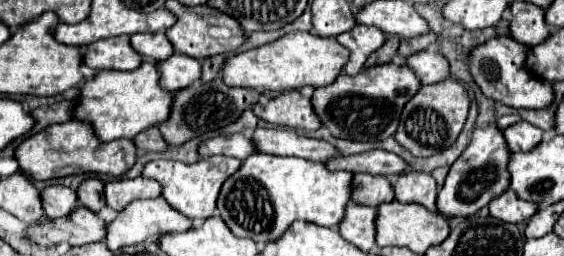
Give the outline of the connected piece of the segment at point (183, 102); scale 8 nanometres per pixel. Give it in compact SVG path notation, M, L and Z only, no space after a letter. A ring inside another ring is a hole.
M220 78L210 84L196 82L196 86L190 86L188 90L174 92L174 106L172 106L172 114L170 114L168 122L160 124L160 130L158 128L144 130L140 136L134 138L134 144L138 150L144 150L144 152L158 152L158 150L164 152L168 148L168 144L182 146L184 142L188 142L192 138L204 138L204 136L214 134L220 128L236 122L248 106L252 106L260 100L260 96L262 96L262 92L258 92L258 90L230 88Z

